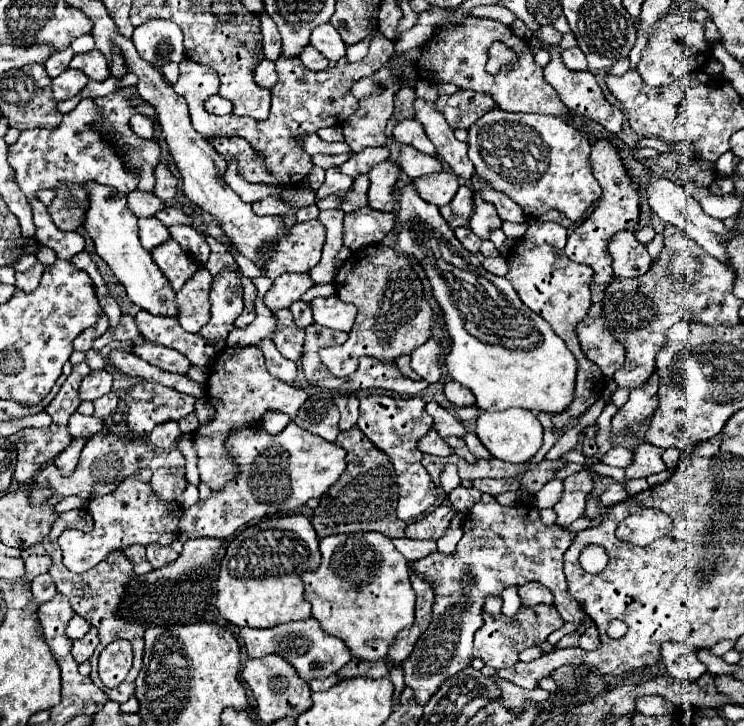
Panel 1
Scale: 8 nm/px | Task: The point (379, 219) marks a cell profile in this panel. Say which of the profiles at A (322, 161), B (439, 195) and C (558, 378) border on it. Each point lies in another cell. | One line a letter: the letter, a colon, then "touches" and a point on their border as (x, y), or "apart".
A: apart
B: apart
C: touches (396, 222)

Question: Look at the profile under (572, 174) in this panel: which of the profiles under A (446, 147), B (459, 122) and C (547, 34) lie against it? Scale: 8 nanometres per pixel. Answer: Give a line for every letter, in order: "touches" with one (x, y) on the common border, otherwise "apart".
A: touches (469, 159)
B: touches (480, 116)
C: apart

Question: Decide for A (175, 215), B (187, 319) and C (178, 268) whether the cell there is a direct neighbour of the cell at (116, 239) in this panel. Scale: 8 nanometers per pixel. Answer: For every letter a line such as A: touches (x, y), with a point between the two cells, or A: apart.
A: apart
B: touches (177, 304)
C: touches (162, 272)

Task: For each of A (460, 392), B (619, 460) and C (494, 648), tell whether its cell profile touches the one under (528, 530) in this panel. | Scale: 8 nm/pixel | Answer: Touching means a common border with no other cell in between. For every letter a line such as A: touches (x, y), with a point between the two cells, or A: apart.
A: apart
B: apart
C: touches (475, 633)

